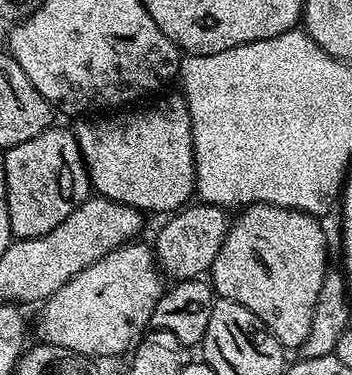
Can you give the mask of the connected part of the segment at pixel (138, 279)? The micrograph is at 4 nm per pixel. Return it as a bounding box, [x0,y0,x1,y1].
[40,242,166,358]

